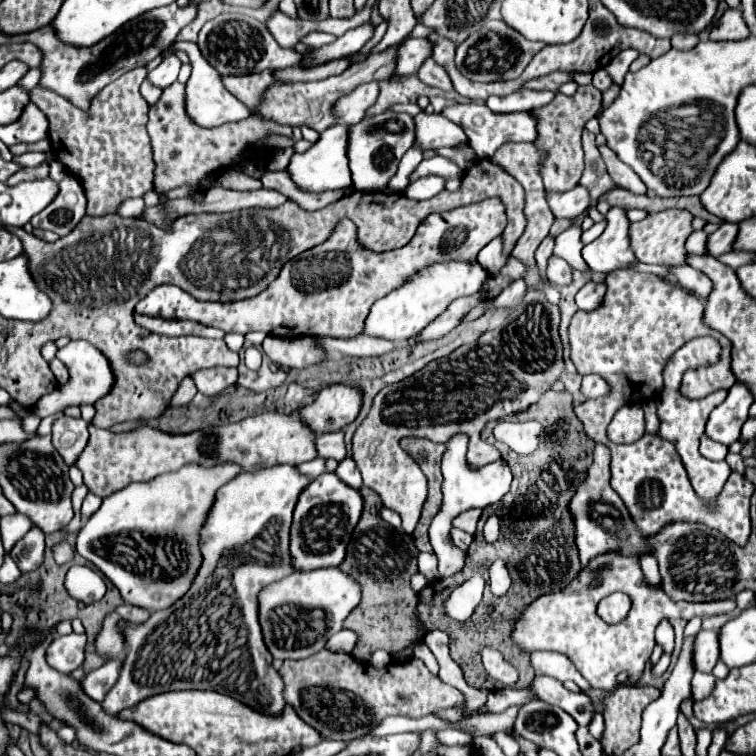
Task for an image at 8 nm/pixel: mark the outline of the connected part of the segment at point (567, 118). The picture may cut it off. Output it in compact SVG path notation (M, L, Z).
M580 86L574 96L564 96L556 94L554 102L548 106L534 110L534 116L538 118L538 142L536 146L546 152L542 176L544 176L544 186L550 192L562 192L578 186L578 180L584 170L584 152L582 152L582 130L584 124L598 114L602 106L602 92L596 90L594 86Z

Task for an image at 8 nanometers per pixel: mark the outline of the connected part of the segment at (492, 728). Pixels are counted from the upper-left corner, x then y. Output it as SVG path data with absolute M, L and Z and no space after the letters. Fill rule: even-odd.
M510 706L508 710L500 714L480 714L480 716L470 716L462 722L456 722L456 730L474 734L474 736L490 736L494 732L504 732L514 726L514 718L518 716L520 706Z

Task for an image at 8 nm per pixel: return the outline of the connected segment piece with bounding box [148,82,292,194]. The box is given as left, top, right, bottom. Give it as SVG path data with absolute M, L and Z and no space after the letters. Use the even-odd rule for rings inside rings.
M174 82L168 86L160 100L150 108L148 134L154 156L154 190L158 194L166 194L178 186L200 186L204 178L212 174L220 174L220 170L228 170L234 166L236 158L248 156L256 158L256 162L268 162L272 150L268 146L260 146L266 136L292 136L290 126L280 126L276 122L266 122L258 116L250 116L246 120L218 126L218 128L200 128L196 126L184 108L184 84Z

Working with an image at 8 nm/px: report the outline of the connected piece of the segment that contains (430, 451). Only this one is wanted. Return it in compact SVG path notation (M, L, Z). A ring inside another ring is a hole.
M404 438L400 442L402 450L406 450L416 462L420 462L422 472L428 478L428 500L424 504L422 510L422 518L418 522L418 526L430 526L432 518L436 516L436 512L440 510L442 504L442 472L440 472L440 460L442 454L446 452L444 444L434 444L432 440L424 440L424 438Z

